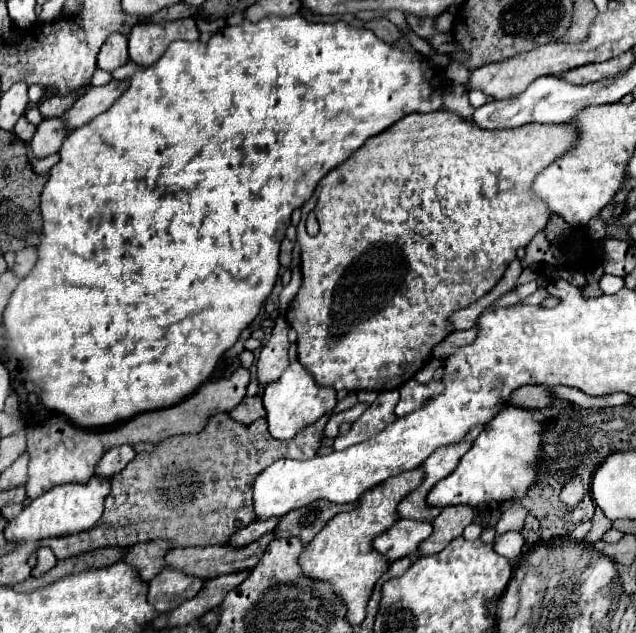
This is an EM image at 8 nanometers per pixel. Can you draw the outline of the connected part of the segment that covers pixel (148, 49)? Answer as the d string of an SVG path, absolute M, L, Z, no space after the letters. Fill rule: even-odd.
M143 19L133 27L129 35L129 57L141 67L149 67L167 51L169 43L177 39L183 41L199 39L195 19L181 19L167 25L149 23Z

